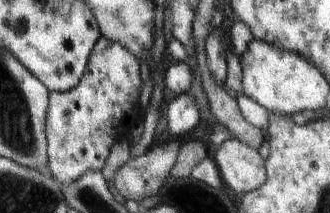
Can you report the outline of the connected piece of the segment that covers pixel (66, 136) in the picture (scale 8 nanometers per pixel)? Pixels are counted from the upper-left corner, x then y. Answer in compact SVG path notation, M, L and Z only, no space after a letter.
M101 36L95 43L89 56L87 69L73 89L66 92L49 92L49 109L47 109L47 155L50 174L60 185L69 185L77 181L85 171L102 171L111 147L144 121L144 109L141 107L139 96L143 85L145 69L141 62L129 49L119 43L109 41Z

